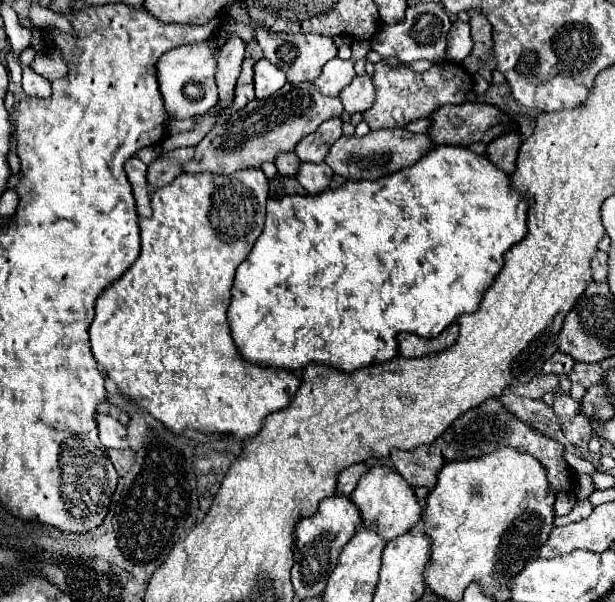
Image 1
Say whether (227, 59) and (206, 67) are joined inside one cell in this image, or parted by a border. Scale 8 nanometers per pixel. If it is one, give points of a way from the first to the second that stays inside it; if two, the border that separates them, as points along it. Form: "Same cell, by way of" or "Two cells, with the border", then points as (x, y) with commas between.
Two cells, with the border (217, 51), (217, 69), (215, 74), (215, 82), (219, 93), (218, 105)

